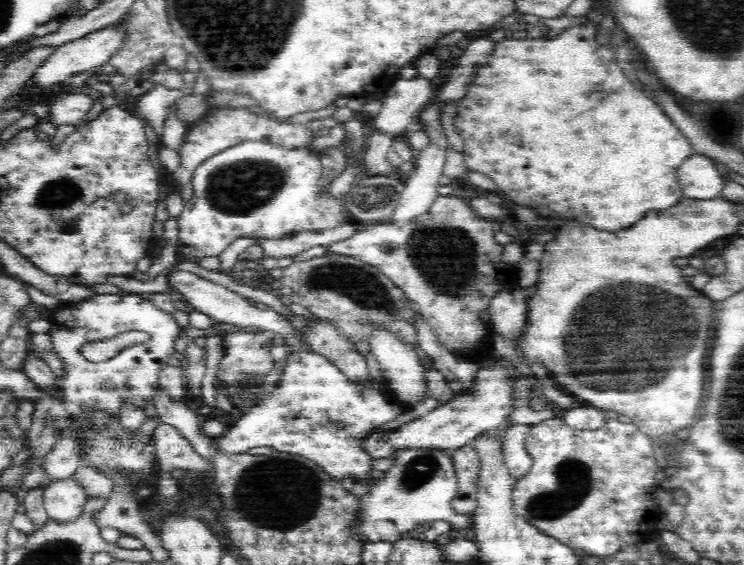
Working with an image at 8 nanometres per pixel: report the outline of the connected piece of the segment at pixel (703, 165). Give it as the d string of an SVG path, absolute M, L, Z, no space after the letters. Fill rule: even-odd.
M695 153L680 165L677 173L681 184L683 198L708 199L714 198L724 188L722 177L712 158Z

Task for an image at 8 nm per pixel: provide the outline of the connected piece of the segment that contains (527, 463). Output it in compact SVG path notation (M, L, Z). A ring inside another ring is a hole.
M518 425L508 428L503 440L503 457L510 476L516 480L522 478L533 465L530 442L527 439L530 425Z

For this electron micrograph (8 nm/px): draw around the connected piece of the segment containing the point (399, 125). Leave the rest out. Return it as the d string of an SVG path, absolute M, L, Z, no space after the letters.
M400 76L387 90L382 108L374 118L374 132L401 136L410 124L418 121L420 112L428 106L436 92L436 87L430 84L428 78Z

